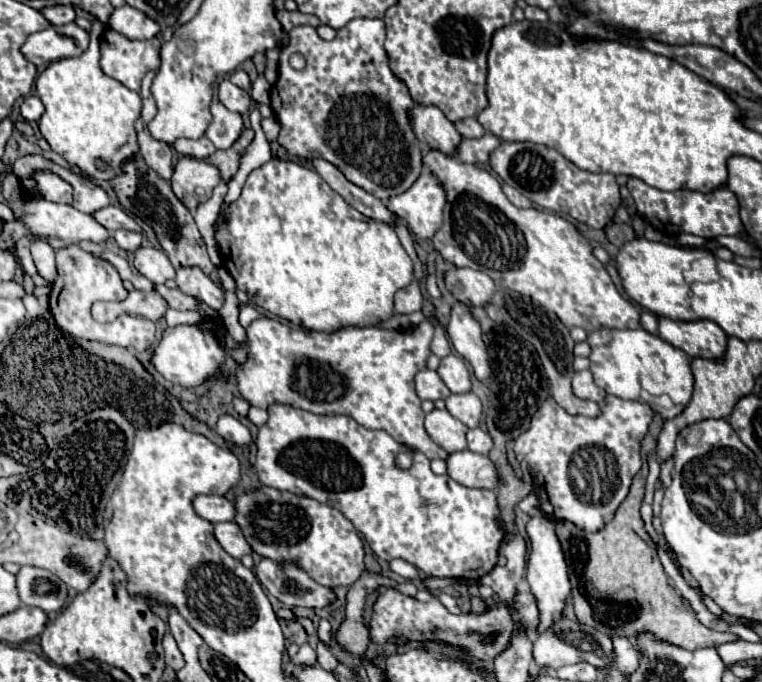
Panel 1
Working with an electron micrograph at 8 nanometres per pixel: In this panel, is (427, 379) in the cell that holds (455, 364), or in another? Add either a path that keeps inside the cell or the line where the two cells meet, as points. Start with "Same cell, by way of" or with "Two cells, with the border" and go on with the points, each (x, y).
Two cells, with the border (437, 371), (438, 376), (440, 376), (442, 382), (446, 384), (448, 390), (450, 390), (451, 393)

